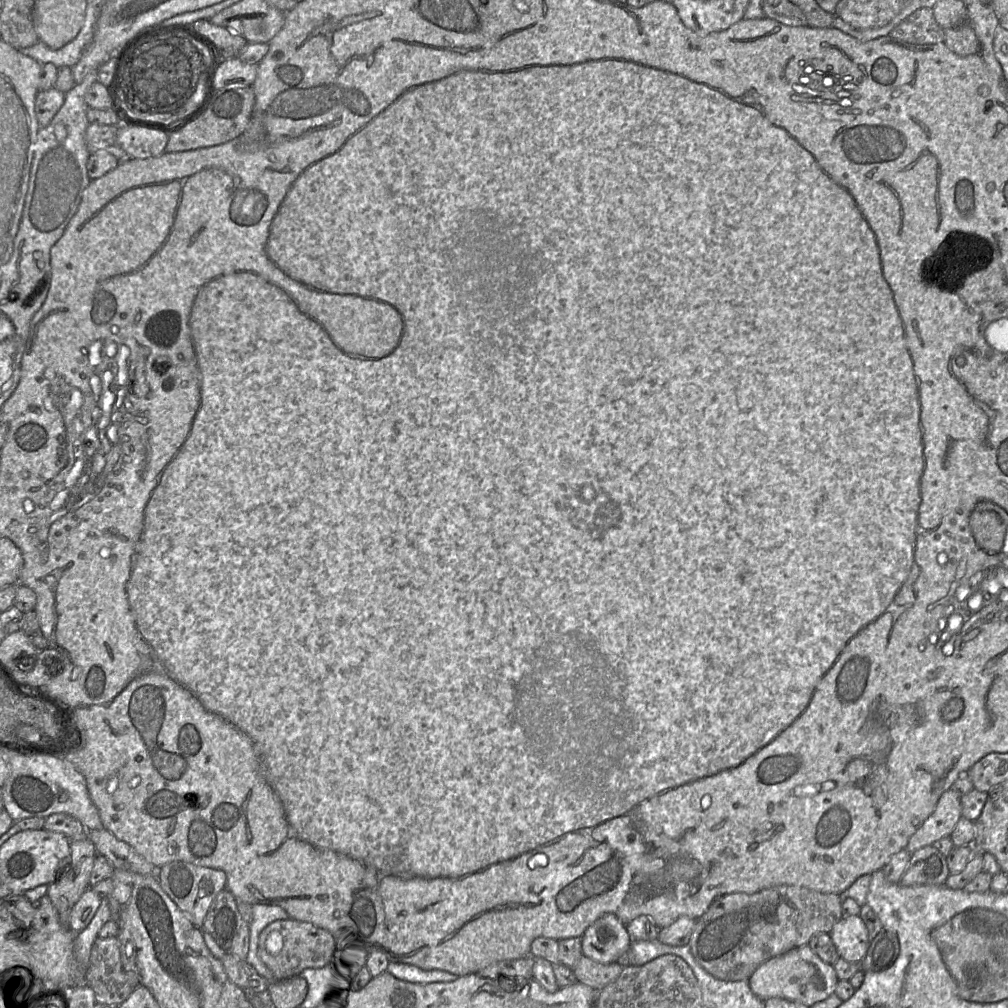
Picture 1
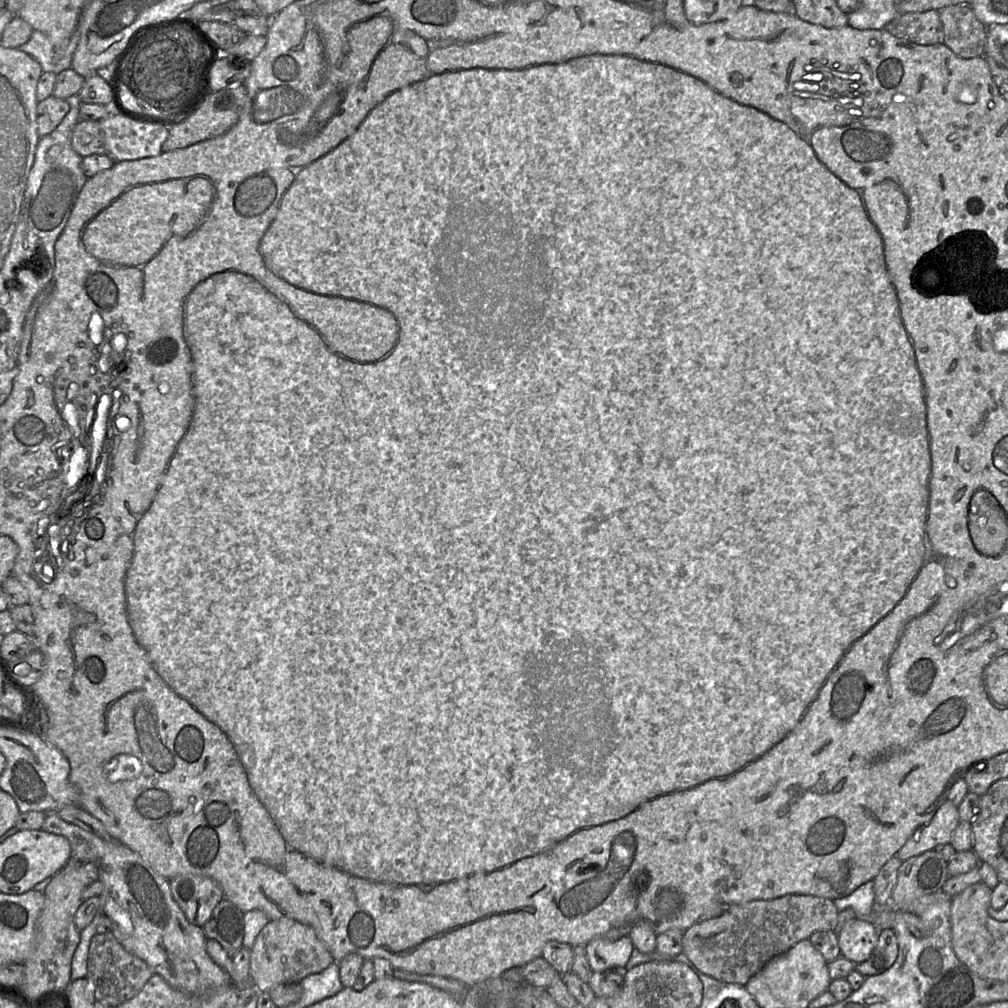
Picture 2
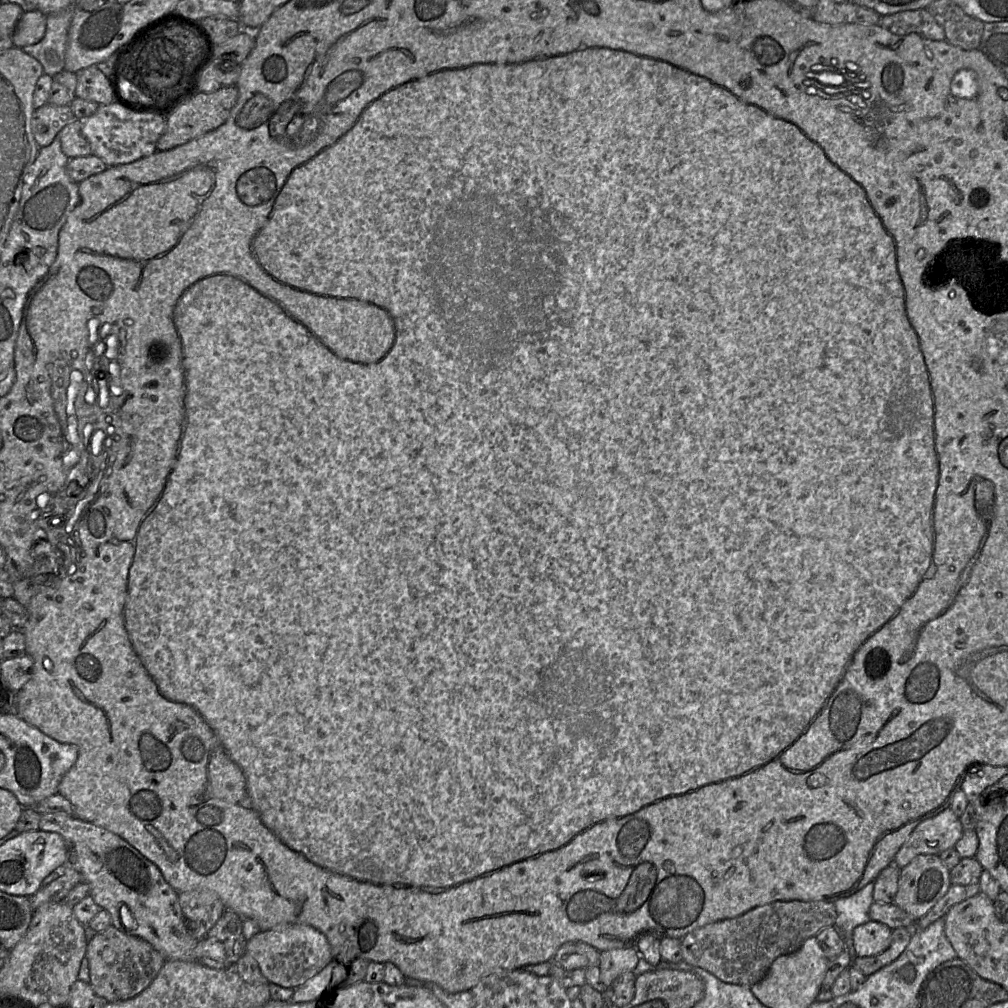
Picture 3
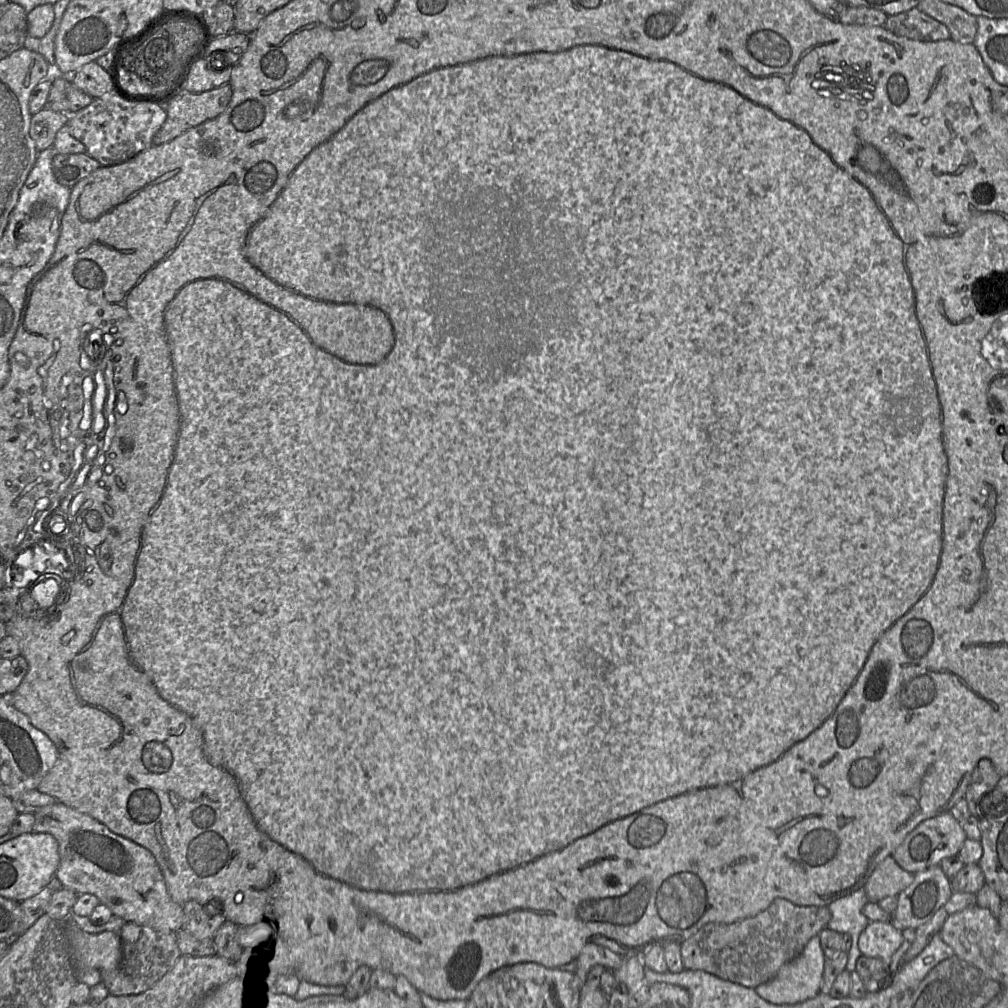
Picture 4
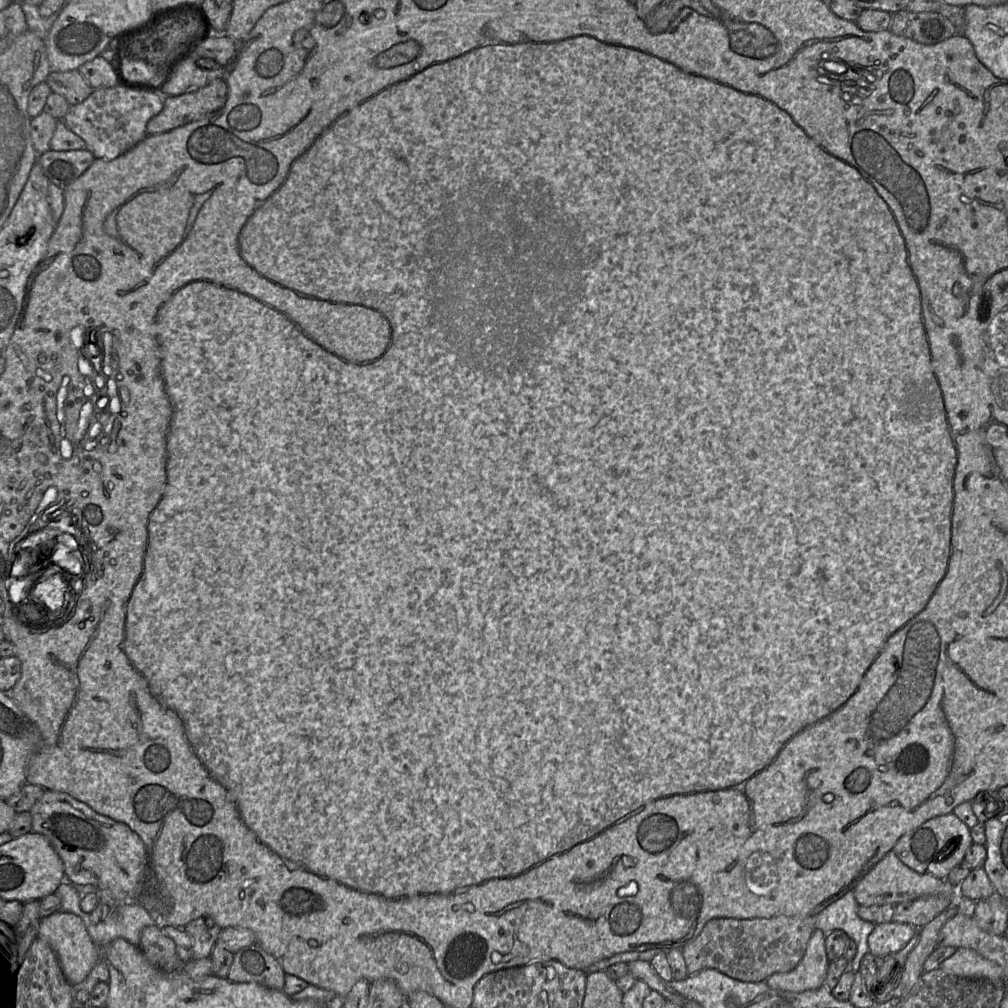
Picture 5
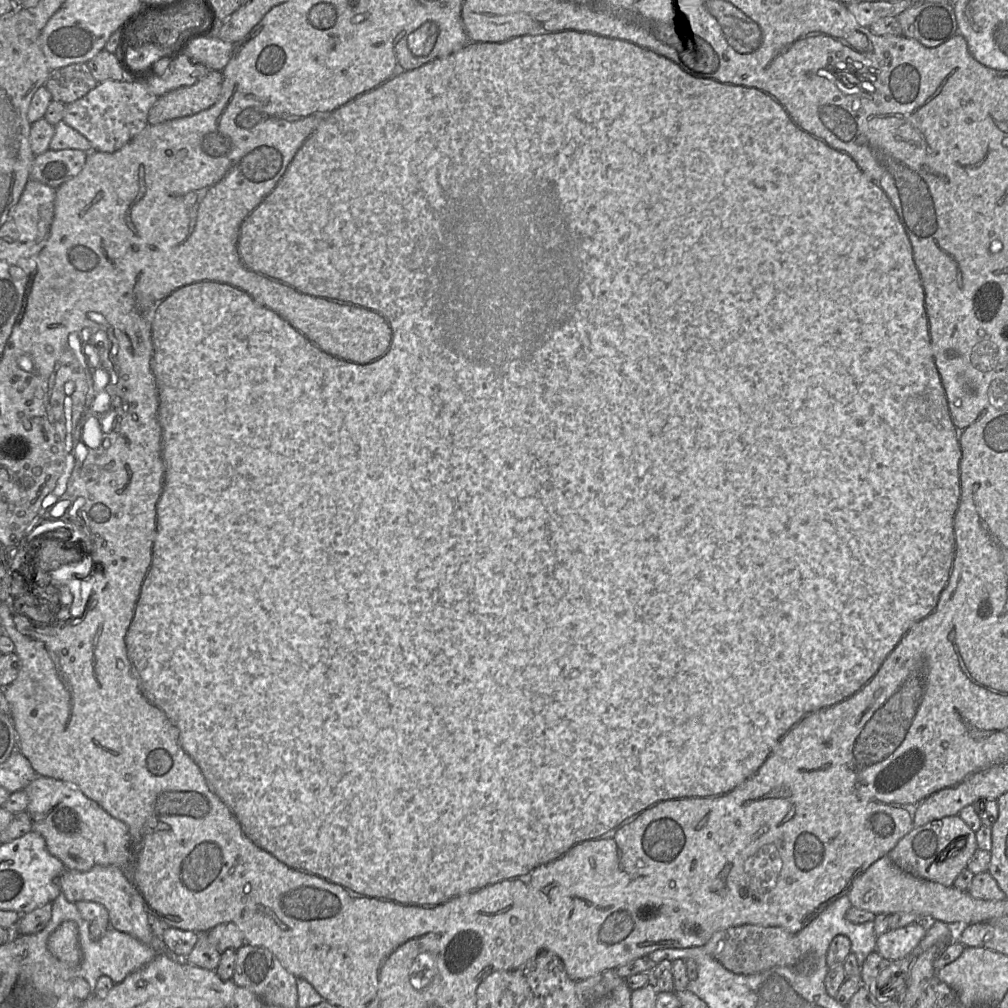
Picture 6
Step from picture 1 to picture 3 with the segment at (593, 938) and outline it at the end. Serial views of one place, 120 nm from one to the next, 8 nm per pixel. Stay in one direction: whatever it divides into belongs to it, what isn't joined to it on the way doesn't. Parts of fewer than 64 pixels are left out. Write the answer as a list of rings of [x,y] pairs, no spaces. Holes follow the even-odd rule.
[[[635,946],[600,952],[598,964],[600,969],[600,980],[606,987],[610,988],[616,977],[625,972],[633,972],[639,958],[640,954]]]

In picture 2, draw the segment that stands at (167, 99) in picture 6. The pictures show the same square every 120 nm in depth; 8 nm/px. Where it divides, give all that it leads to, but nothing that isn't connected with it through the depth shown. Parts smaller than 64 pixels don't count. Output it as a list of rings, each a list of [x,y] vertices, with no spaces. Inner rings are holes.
[[[244,86],[227,87],[216,92],[210,91],[185,119],[169,127],[169,135],[162,144],[162,151],[185,148],[226,133],[238,122],[245,99]]]

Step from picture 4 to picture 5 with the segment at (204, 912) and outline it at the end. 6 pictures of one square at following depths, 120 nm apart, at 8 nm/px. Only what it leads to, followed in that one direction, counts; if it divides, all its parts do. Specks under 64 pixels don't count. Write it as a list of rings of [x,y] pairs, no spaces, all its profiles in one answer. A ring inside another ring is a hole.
[[[200,917],[183,928],[193,940],[192,959],[210,958],[222,930],[210,917]]]

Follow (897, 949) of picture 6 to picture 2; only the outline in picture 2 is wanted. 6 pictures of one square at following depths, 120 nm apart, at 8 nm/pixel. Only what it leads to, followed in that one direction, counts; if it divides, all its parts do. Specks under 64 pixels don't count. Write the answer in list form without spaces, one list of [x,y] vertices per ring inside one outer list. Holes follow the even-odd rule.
[[[855,918],[837,933],[841,956],[860,964],[869,959],[879,936],[879,929],[869,920]]]

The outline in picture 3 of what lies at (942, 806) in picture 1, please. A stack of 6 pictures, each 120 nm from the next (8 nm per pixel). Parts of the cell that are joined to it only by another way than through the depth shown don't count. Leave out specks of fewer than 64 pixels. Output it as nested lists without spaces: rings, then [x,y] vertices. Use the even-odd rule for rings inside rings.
[[[947,808],[916,826],[897,852],[894,863],[902,869],[918,855],[939,855],[954,848],[963,832],[960,817]]]

